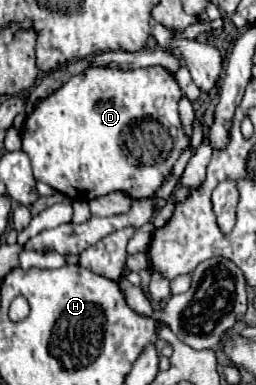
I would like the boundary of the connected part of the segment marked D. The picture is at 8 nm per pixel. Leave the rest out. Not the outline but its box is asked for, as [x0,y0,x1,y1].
[22,66,188,202]

